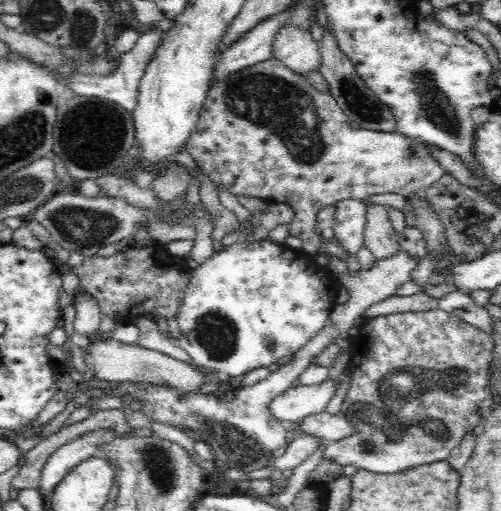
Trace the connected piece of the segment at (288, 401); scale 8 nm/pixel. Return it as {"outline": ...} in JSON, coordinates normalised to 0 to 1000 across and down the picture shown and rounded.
{"outline":[[[655,740],[649,748],[625,753],[581,757],[563,773],[545,781],[537,806],[565,826],[569,840],[601,826],[613,812],[631,812],[651,804],[657,785],[671,773],[677,751]]]}

